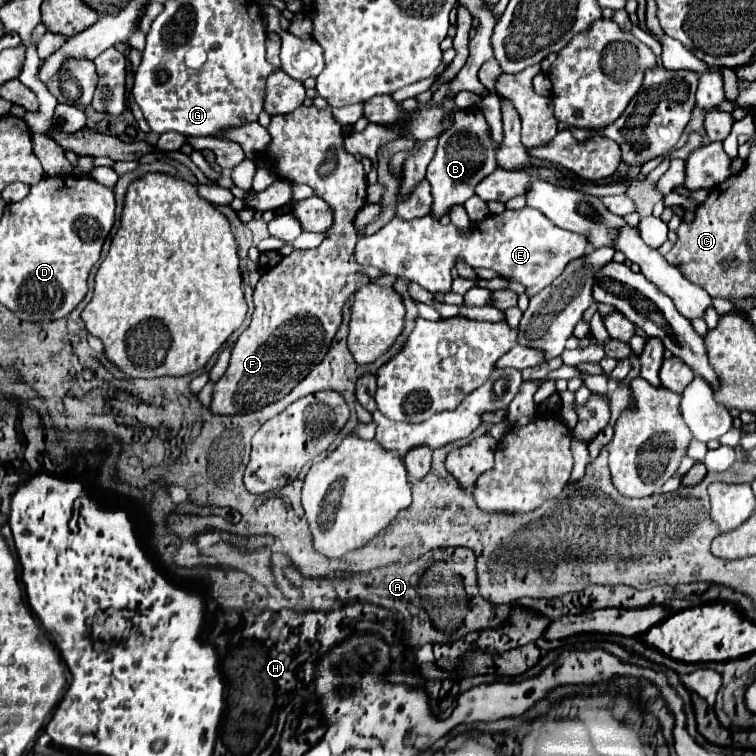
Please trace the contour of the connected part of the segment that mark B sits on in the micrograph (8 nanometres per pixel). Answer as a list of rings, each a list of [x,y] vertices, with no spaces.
[[[478,109],[470,111],[458,111],[454,117],[452,127],[442,133],[436,155],[428,165],[426,179],[432,185],[432,219],[446,217],[452,207],[464,205],[472,195],[474,187],[488,177],[496,169],[496,147],[492,143],[492,137],[488,135],[488,123]]]

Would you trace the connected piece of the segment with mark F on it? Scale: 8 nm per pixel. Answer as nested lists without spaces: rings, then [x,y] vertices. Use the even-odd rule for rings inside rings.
[[[298,107],[288,115],[274,115],[268,127],[272,135],[272,143],[264,151],[268,159],[274,161],[274,173],[282,179],[294,183],[306,183],[314,189],[314,195],[324,199],[332,209],[334,221],[332,227],[326,231],[326,239],[316,247],[304,253],[292,251],[284,257],[278,265],[262,273],[260,281],[254,287],[254,315],[250,327],[238,337],[238,343],[232,349],[230,365],[222,379],[214,385],[210,411],[214,415],[238,415],[238,413],[252,413],[258,411],[284,395],[288,395],[310,371],[316,367],[330,349],[330,343],[342,323],[342,307],[348,297],[356,291],[356,273],[360,265],[354,259],[354,247],[358,235],[354,233],[354,217],[366,203],[366,173],[362,163],[344,151],[342,127],[332,117],[332,107],[318,111],[316,107]]]

